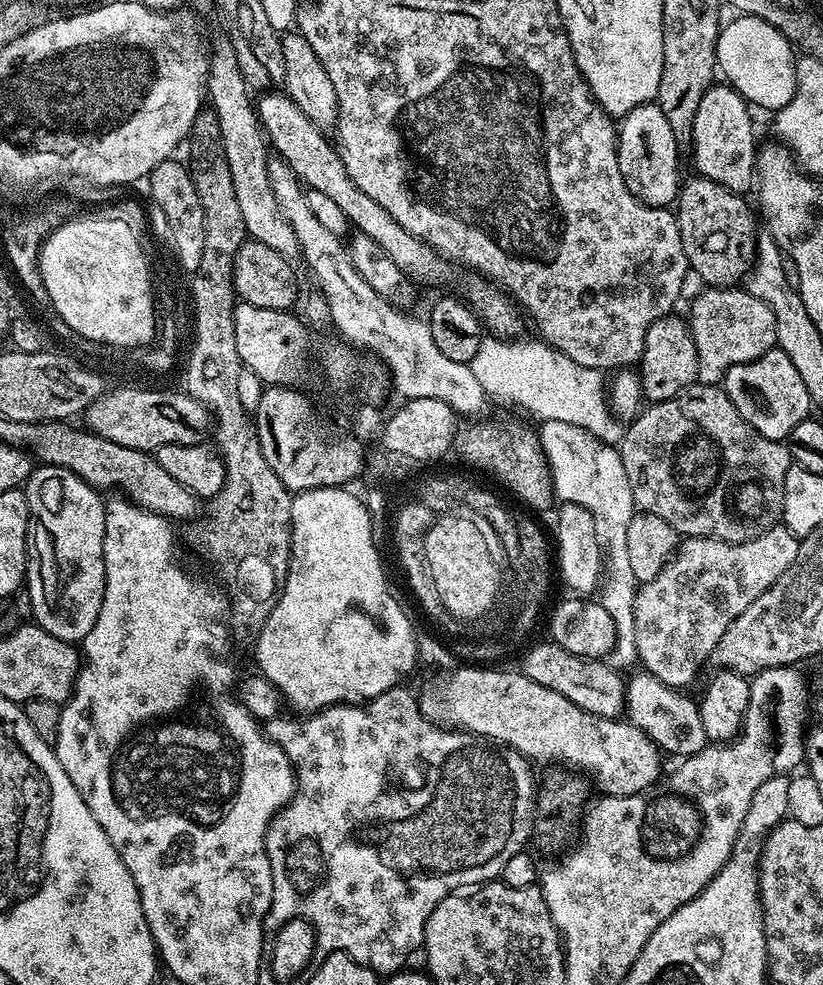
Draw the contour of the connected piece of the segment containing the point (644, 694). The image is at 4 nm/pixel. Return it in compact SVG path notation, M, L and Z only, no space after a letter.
M643 670L637 671L637 676L628 676L626 680L626 700L630 705L630 722L648 735L657 745L660 751L669 756L680 756L687 758L698 754L703 748L708 747L710 741L706 734L705 727L702 726L702 714L699 703L695 699L684 696L683 691L666 686L658 678L654 678L650 673Z

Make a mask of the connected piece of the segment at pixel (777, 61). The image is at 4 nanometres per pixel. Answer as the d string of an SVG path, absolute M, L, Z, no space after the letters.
M737 15L734 19L723 25L720 30L720 36L717 38L716 63L719 71L724 71L723 79L727 81L731 88L740 96L748 101L749 105L760 108L772 108L778 110L790 102L796 93L796 62L797 53L794 51L794 45L791 41L775 29L774 26L760 18Z

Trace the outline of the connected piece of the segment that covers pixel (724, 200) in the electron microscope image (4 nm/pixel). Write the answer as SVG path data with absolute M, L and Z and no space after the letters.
M696 174L693 177L693 180L685 179L681 183L680 195L674 201L678 230L682 234L682 250L688 259L689 269L697 271L704 279L705 285L713 288L730 288L739 285L756 261L757 217L754 212L752 217L752 212L744 201L747 199L741 193L726 190L726 186L718 186L718 182L710 182L702 175Z

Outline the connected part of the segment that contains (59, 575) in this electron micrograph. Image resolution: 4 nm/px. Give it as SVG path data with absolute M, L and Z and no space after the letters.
M40 466L33 471L23 485L24 497L28 499L28 514L30 517L30 555L28 557L28 575L26 587L33 599L32 620L40 625L42 630L54 634L54 638L62 638L69 642L80 642L86 634L90 634L90 626L98 618L98 610L102 606L104 597L104 551L102 550L102 538L104 537L104 500L97 489L92 488L82 478L75 476L70 470L58 467Z

